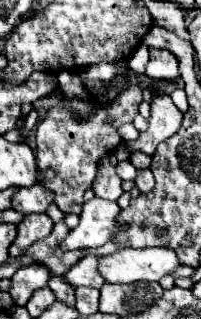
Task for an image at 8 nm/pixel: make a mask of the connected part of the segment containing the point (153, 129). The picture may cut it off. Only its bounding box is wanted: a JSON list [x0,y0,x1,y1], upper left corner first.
[127,94,182,156]

